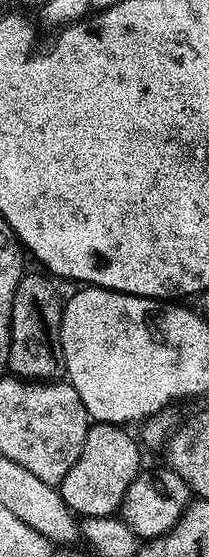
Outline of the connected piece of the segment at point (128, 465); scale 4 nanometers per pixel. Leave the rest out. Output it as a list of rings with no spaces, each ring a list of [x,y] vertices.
[[[94,422],[90,426],[87,441],[83,441],[83,453],[79,453],[79,461],[71,465],[67,477],[63,477],[59,484],[63,501],[78,516],[116,516],[120,512],[131,483],[143,470],[141,451],[125,431],[128,430],[124,426],[115,423]]]

